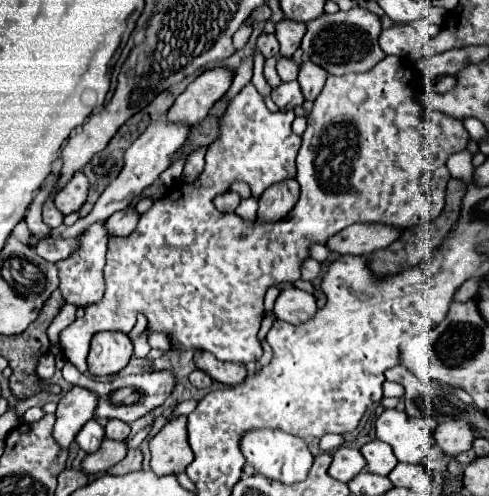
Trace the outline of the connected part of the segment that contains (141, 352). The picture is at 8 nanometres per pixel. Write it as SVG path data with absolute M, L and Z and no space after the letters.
M144 330L138 338L134 338L134 356L138 356L138 358L146 358L148 356L148 352L152 350L150 346L148 346L148 330Z

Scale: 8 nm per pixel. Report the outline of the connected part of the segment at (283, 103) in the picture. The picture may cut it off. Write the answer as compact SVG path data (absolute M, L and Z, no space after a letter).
M288 82L288 84L282 84L282 86L274 88L272 90L272 100L276 102L276 106L280 110L284 110L290 104L292 104L292 108L304 104L304 96L302 96L302 90L300 90L298 82Z

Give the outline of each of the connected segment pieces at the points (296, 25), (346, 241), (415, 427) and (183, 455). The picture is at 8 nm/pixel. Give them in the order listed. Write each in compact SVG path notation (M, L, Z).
M280 20L276 24L276 38L280 42L280 54L290 58L306 34L306 24L294 20Z
M352 224L338 232L334 238L326 242L326 246L336 254L350 254L350 256L368 256L376 250L388 248L400 230L382 224Z
M384 410L376 420L378 440L392 446L398 462L410 464L424 462L426 450L434 444L434 428L434 418L410 418L398 410Z
M186 416L172 418L152 440L150 440L150 466L152 470L162 474L180 474L184 472L194 454L188 444L186 432Z

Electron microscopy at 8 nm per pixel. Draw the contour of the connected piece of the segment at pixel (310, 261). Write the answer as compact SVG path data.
M306 258L302 262L302 280L314 280L320 272L320 264L314 258Z

